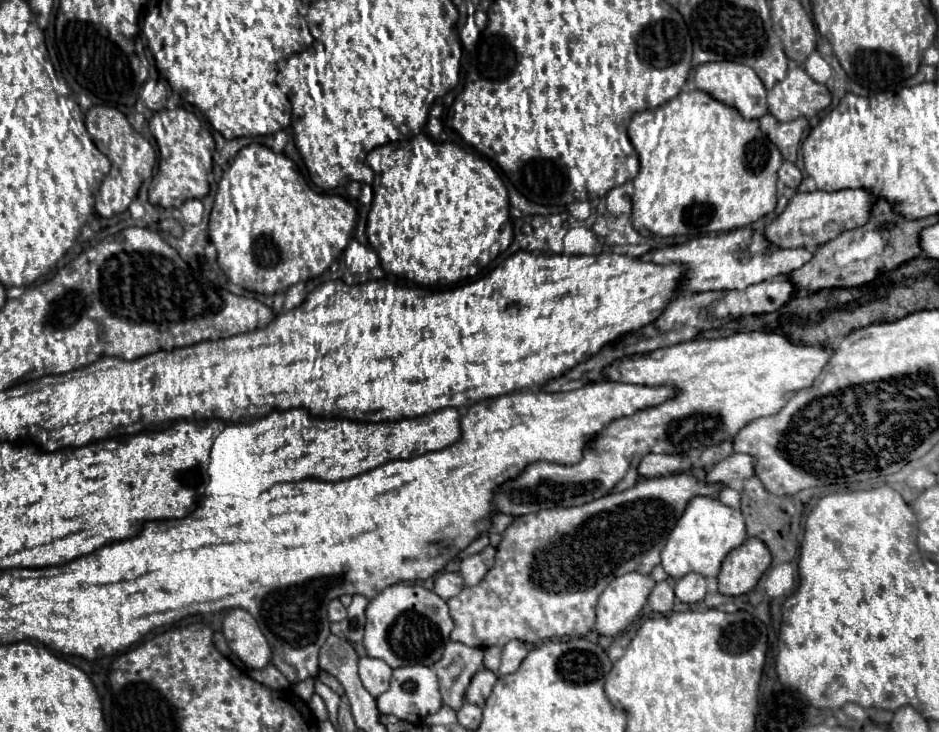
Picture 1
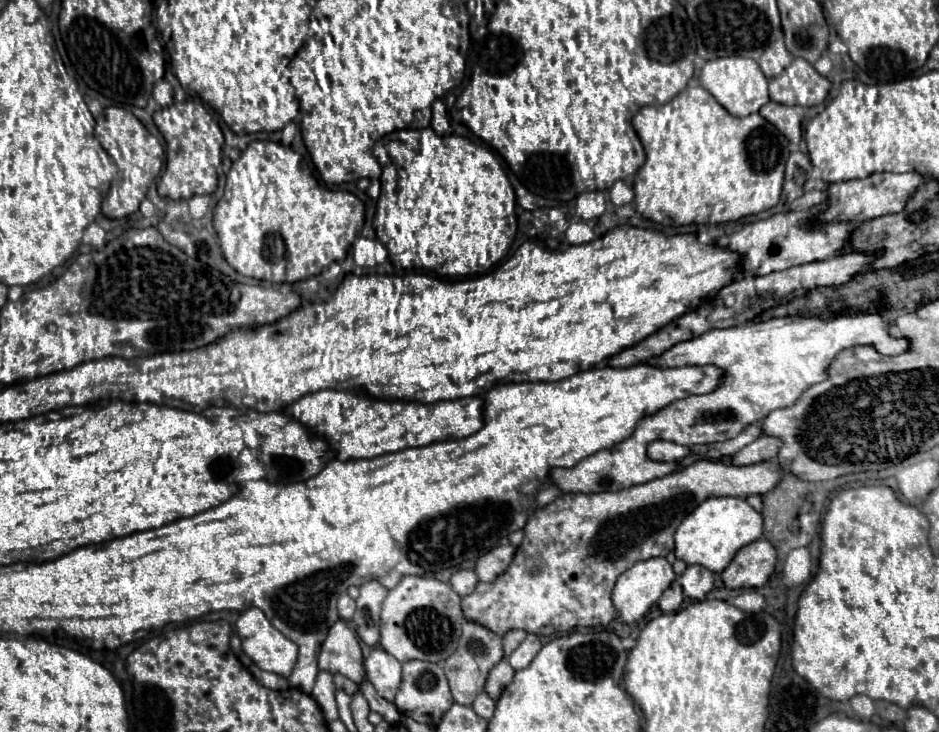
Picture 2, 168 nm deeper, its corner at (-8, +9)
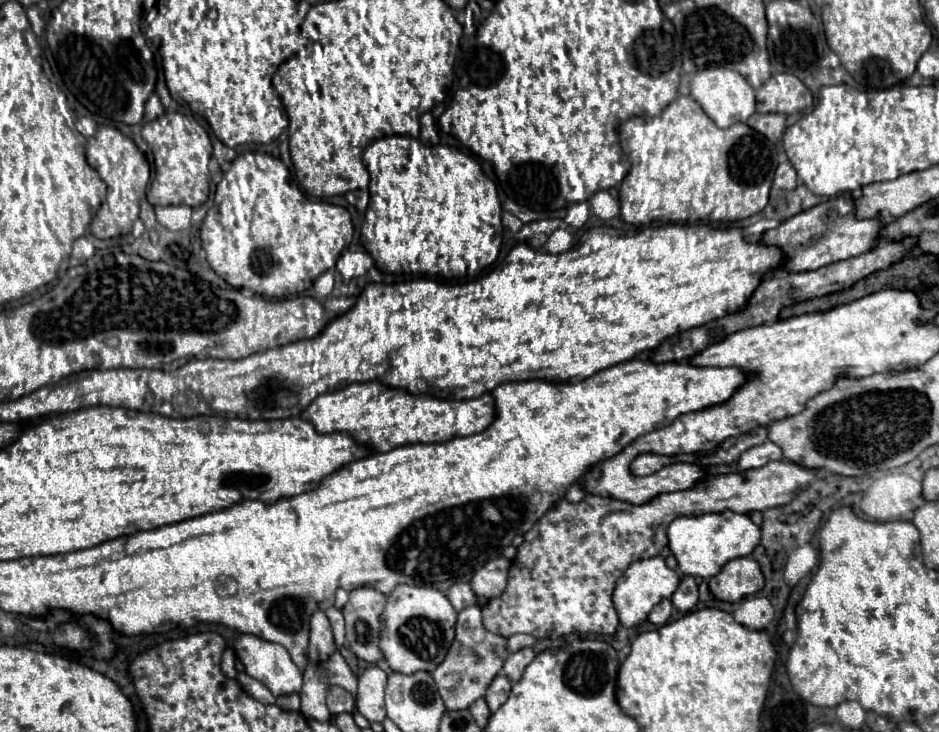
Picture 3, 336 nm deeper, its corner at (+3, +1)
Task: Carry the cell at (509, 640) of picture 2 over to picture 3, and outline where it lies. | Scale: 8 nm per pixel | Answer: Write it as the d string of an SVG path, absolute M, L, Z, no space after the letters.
M513 634L513 636L509 638L507 650L509 650L509 652L517 652L517 650L521 650L521 648L525 648L525 646L533 646L533 644L535 644L535 640L533 640L529 634Z

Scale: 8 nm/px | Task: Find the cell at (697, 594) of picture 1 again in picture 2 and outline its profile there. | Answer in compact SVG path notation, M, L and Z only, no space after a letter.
M688 566L686 572L678 578L684 594L692 600L704 600L706 594L712 590L714 580L712 572L704 566Z

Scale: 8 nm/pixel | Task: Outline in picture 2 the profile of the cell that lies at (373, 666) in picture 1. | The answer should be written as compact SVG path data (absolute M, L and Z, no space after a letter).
M374 648L370 656L364 660L364 670L368 680L374 684L376 692L388 702L394 702L396 690L400 686L402 664L394 660L394 656L390 656L386 650Z

